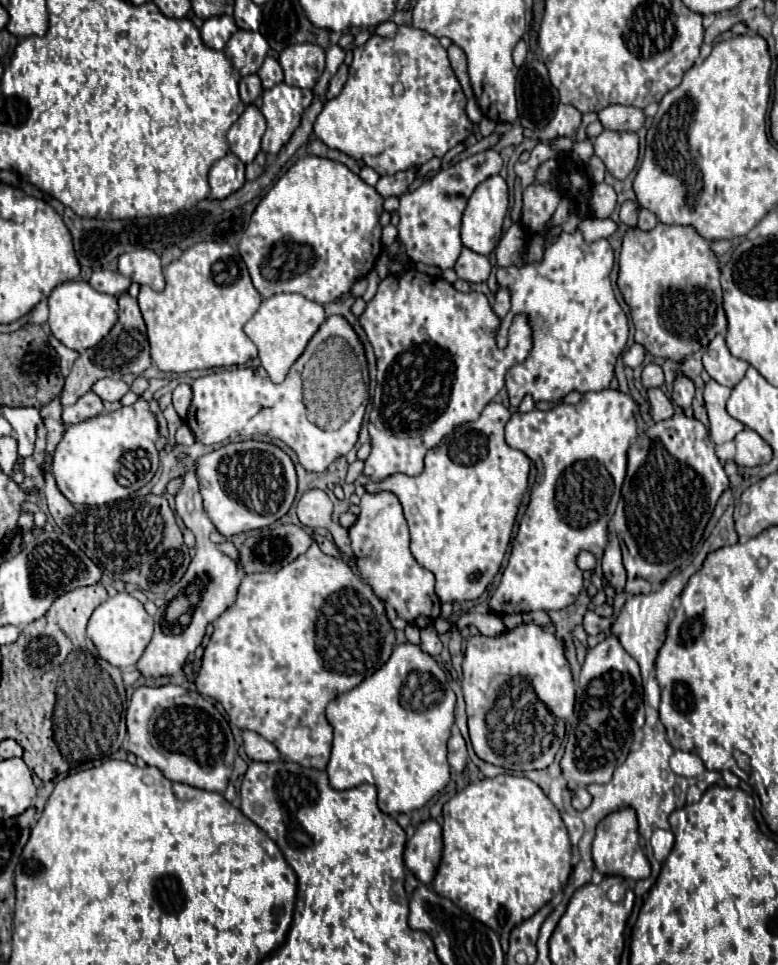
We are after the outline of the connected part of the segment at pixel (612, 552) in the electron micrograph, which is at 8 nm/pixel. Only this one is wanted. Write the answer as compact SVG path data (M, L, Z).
M610 534L608 548L602 556L602 572L604 572L604 578L610 582L610 586L616 588L616 592L620 592L625 587L626 570L622 564L622 554L620 554L620 544L616 534Z

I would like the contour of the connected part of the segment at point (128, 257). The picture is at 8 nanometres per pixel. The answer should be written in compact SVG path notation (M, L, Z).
M148 248L122 254L118 258L118 270L136 284L148 284L152 290L164 290L160 258Z

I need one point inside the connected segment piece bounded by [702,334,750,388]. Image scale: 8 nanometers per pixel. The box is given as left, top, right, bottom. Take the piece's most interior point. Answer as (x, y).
(728, 370)

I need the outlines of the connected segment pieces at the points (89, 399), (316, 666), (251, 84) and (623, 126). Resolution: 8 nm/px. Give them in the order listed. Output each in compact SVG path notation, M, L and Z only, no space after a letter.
M86 392L82 398L76 400L76 404L62 410L62 420L64 420L64 424L72 426L72 424L78 424L86 418L102 414L102 410L104 410L102 400L94 392Z
M312 542L312 546L304 554L300 554L294 562L290 562L288 566L278 570L276 574L248 574L242 578L234 604L228 606L214 620L214 632L210 636L208 646L204 648L202 666L200 666L200 672L196 676L196 688L202 696L208 696L208 698L214 698L216 702L220 702L224 706L230 722L234 722L238 728L258 732L268 742L272 742L278 748L282 762L300 762L302 766L312 766L312 768L324 770L328 764L328 758L330 758L330 748L332 748L332 726L326 718L326 704L332 698L336 698L340 692L352 690L364 678L372 676L390 658L392 646L394 646L394 628L390 626L386 612L384 612L384 604L374 594L372 586L354 568L350 568L346 560L324 554L318 548L318 544Z
M256 74L244 76L240 80L240 98L242 98L244 104L256 102L260 94L262 94L262 84L260 84L260 78Z
M612 104L598 112L598 120L602 122L604 130L614 132L636 132L644 124L644 112L636 110L634 106L620 106Z

